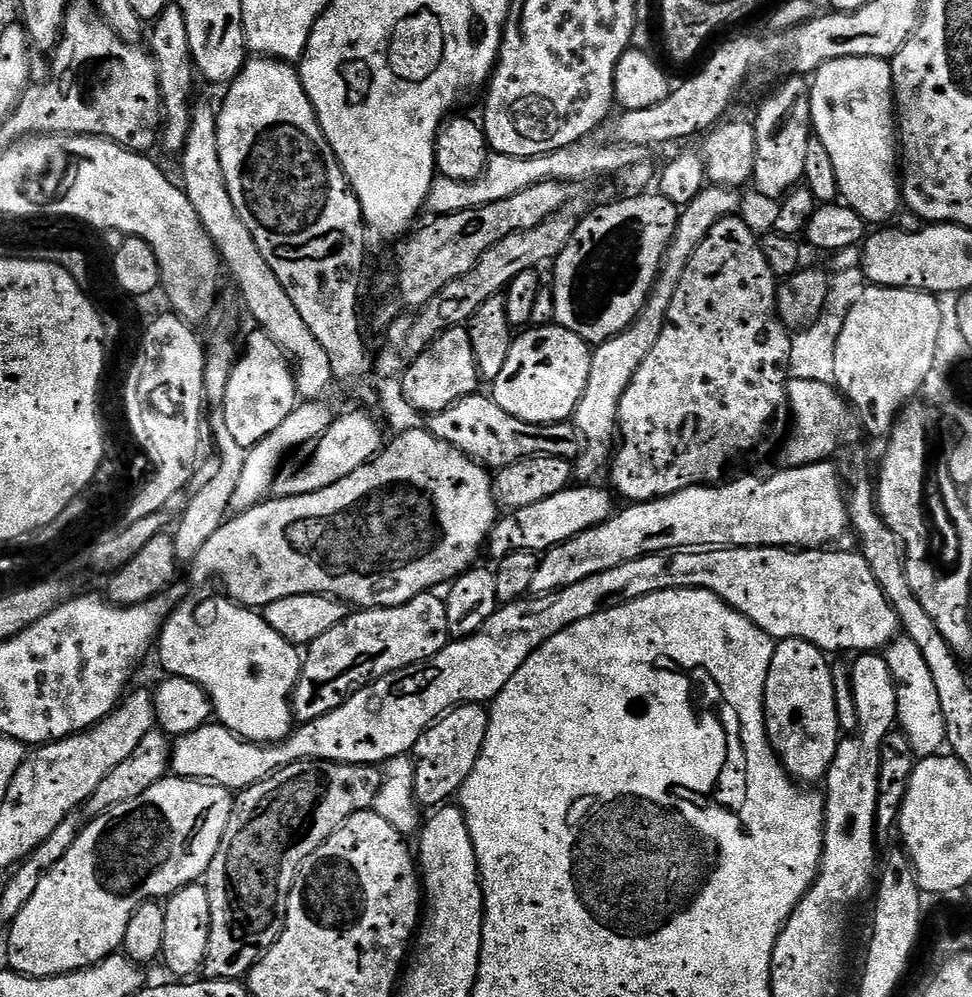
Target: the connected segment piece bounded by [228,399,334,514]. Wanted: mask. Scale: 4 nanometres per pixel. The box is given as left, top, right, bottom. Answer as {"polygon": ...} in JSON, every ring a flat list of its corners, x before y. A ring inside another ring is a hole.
{"polygon":[[323,399,306,400,297,403,296,409,289,414,286,422,282,426,277,426,262,442,255,444,253,448,247,449,242,462,242,475,238,477,238,486,234,489,234,494,230,497,229,513,235,514,245,512,254,506,263,504,269,499,272,483,277,476,281,475,284,459,291,454,295,448,300,448,303,444,311,445,320,439,320,435,332,425,334,411]]}

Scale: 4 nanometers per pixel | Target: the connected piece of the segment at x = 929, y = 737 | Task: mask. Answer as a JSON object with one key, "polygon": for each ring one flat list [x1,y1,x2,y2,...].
{"polygon":[[897,638,888,645,886,659,892,677,896,679,896,693,898,694,899,727,910,738,910,746,915,750,917,757,934,756,945,745,946,722,942,718,942,706,938,702,938,690,934,686,934,677,926,667,922,658,922,650,914,646,907,638]]}

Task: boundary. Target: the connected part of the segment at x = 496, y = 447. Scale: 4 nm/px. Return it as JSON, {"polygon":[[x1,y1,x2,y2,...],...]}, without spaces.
{"polygon":[[488,394,467,396,454,406,446,406,446,410,431,413,427,417,426,427,438,438,450,442,458,450,462,450,471,460,477,464,483,464,489,470,499,470,510,466,519,460,525,460,528,456,560,456,563,460,575,461,578,456,578,429,575,423,561,422,558,424,531,424,522,418,514,418,514,414,506,414,502,406]]}

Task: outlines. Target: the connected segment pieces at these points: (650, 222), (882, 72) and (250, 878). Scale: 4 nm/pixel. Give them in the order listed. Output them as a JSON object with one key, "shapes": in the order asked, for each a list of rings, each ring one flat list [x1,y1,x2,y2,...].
{"shapes":[[[632,194,627,197,629,200,616,200,613,204,604,204,601,208,594,209,585,220,583,217,577,223,566,250,562,250,562,254,554,261,556,277,550,281,550,287,556,311,555,323,578,334,589,345,601,344,620,332,625,332,644,309,644,303,660,275,660,265,674,238,681,209,665,196,648,195]],[[838,58,837,60,831,60,826,62,815,74,811,77,810,80,810,91,812,93,812,127,814,129,815,139,818,139,822,142,822,146,826,146,826,154,830,154,830,162,834,162,834,174,838,178,838,186,840,187,840,196,842,197,843,203,847,204,848,207,855,210,858,215,863,218,869,225,872,226,884,226,888,219,895,214,896,211,901,211,902,208,902,180,898,175,898,129,896,126,896,117,894,115,894,93,892,90,892,65,887,60,879,60,878,58]],[[299,760,282,770,278,770,273,776,268,776,262,782,243,789,235,797,230,822,226,822,226,834,222,834,218,854,214,854,214,862,210,862,206,877,206,887,210,898,210,942,202,972,207,979,243,981,247,977,249,970,266,955,268,948,274,946,277,938,282,934,286,910,288,909,288,899,292,893,296,875,304,867,310,854,314,854,314,850,318,850,318,846,322,846,322,842,326,842,326,838,330,838,330,834,334,834,334,830,338,830,342,826,342,822,346,822,346,818,359,812,369,811,376,803,378,790,383,781,381,769,370,764,339,764,333,760]]]}

